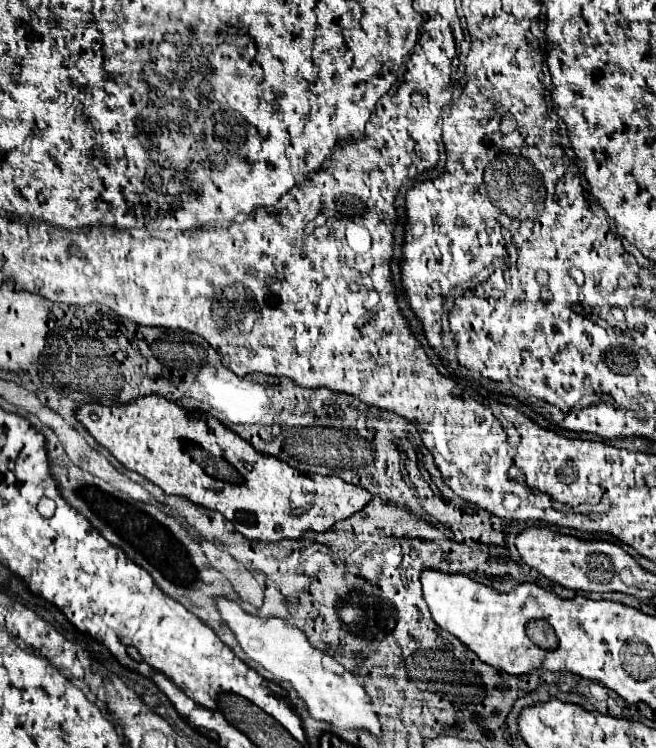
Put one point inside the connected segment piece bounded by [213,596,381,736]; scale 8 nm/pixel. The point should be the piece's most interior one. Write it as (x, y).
(330, 693)

